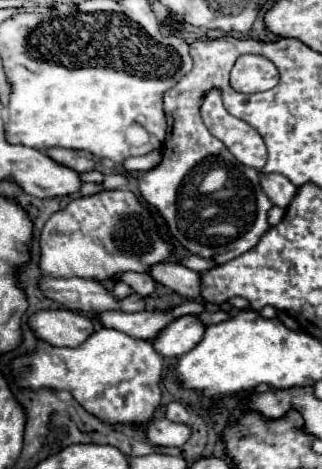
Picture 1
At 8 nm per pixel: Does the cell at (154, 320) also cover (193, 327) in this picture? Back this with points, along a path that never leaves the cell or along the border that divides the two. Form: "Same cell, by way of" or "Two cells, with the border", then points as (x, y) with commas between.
Two cells, with the border (150, 340), (157, 337), (178, 317), (184, 317), (184, 315), (188, 314), (198, 316)

